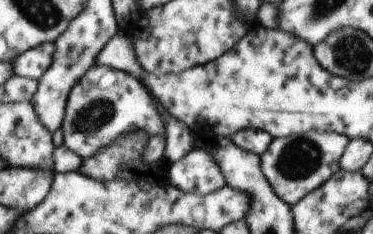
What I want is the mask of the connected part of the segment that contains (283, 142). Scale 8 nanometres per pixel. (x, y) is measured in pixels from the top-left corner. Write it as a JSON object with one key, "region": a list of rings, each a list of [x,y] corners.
{"region":[[[310,130],[303,134],[273,138],[261,157],[261,170],[272,191],[289,206],[296,205],[308,193],[318,189],[340,170],[340,159],[349,137],[344,134]]]}

